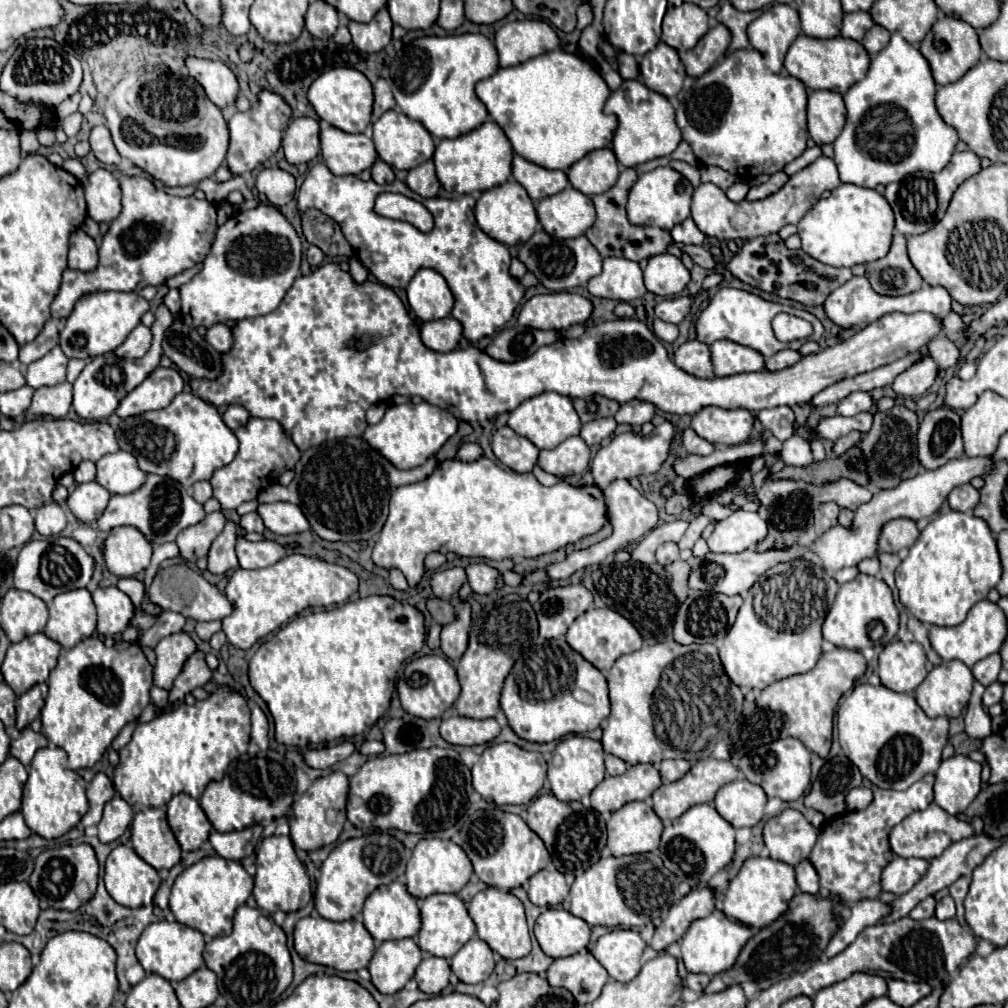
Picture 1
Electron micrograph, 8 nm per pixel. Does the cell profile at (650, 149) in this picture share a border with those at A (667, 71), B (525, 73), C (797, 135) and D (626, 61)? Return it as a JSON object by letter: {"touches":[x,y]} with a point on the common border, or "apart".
{"A":{"touches":[654,91]},"B":{"touches":[612,114]},"C":{"touches":[676,123]},"D":{"touches":[631,79]}}

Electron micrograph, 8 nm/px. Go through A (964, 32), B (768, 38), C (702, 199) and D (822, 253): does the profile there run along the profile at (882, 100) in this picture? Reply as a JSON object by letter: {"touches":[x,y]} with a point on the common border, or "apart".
{"A":{"touches":[929,65]},"B":"apart","C":{"touches":[837,169]},"D":{"touches":[858,185]}}

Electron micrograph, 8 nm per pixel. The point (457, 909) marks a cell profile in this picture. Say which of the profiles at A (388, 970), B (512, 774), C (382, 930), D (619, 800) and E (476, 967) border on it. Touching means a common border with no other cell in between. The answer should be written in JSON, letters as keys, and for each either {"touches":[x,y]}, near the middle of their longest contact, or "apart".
{"A":{"touches":[419,947]},"B":"apart","C":{"touches":[420,918]},"D":"apart","E":{"touches":[462,945]}}

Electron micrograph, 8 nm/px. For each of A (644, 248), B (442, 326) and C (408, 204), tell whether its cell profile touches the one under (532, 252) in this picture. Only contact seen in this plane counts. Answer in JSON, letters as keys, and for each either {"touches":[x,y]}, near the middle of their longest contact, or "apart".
{"A":{"touches":[593,245]},"B":"apart","C":"apart"}

